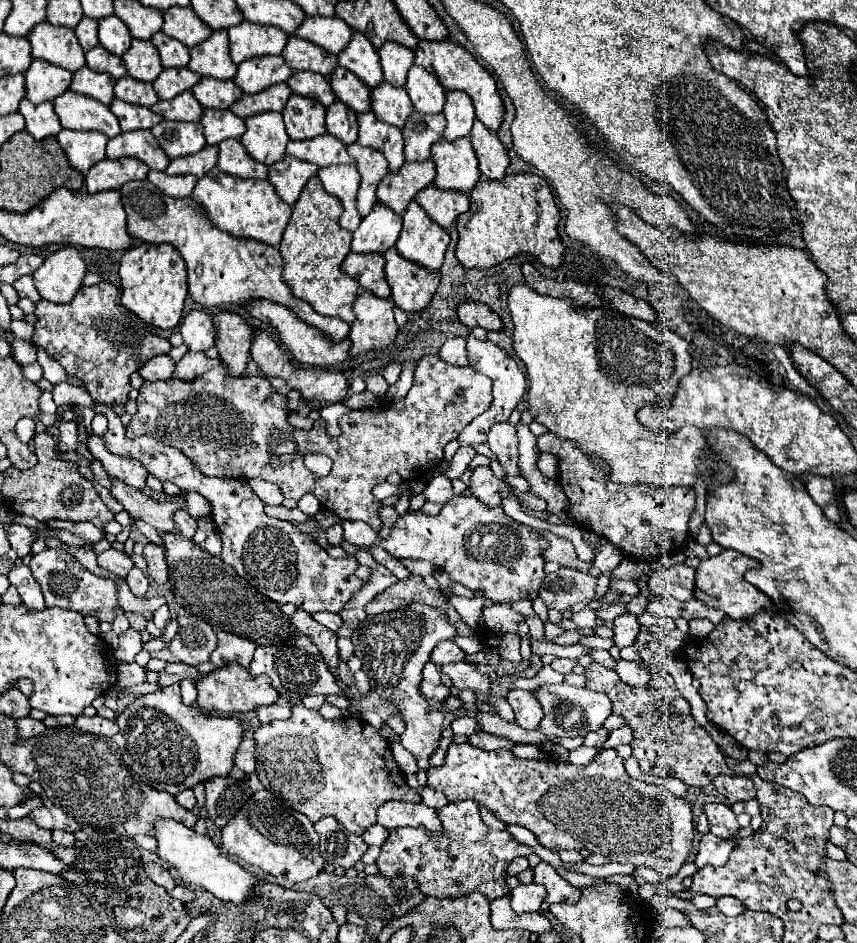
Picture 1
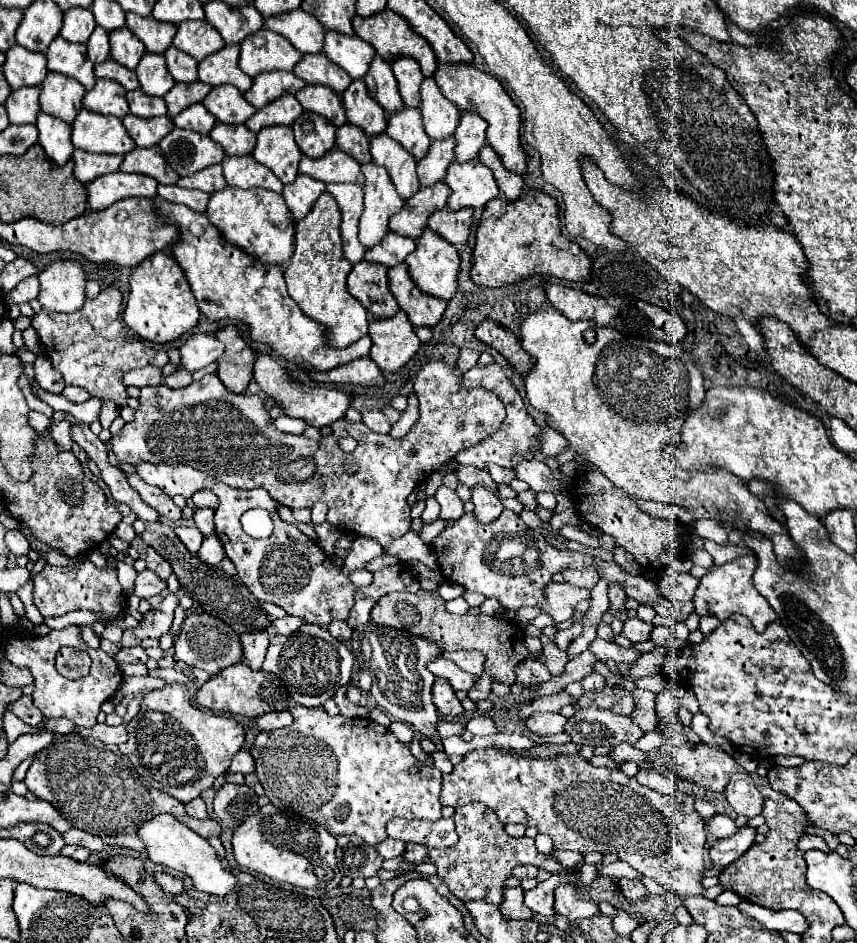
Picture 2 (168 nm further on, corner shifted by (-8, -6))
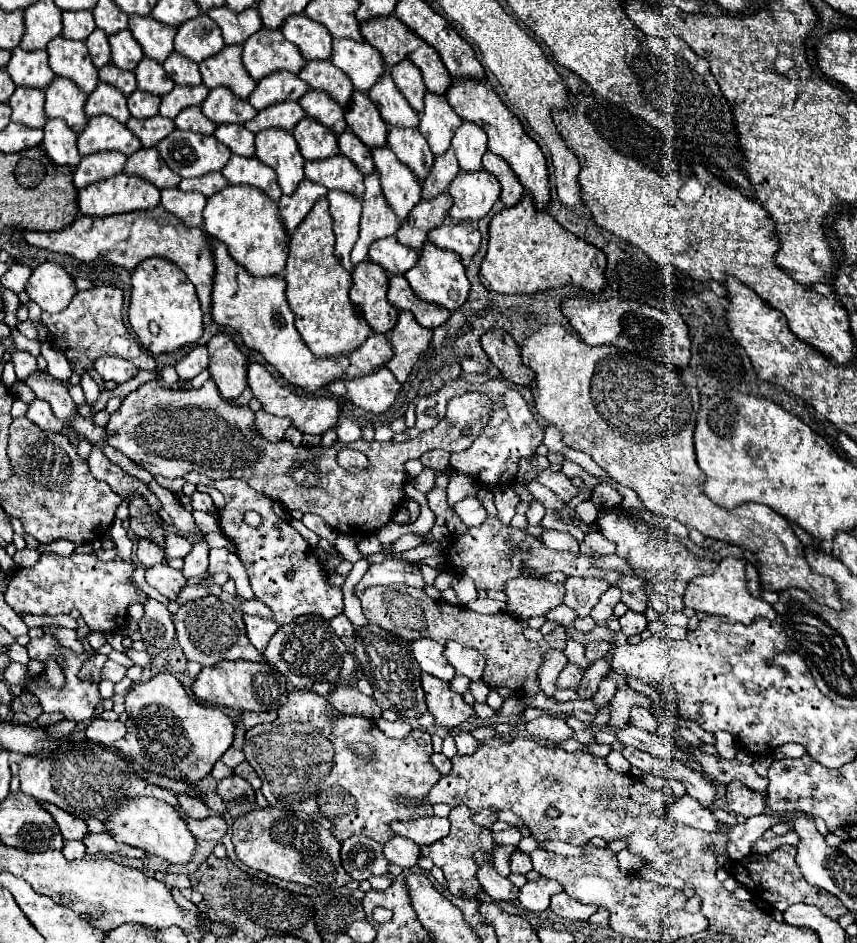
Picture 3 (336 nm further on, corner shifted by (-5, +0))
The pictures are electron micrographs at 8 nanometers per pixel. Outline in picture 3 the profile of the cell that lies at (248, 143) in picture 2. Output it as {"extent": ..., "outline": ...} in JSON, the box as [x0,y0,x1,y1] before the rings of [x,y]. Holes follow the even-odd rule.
{"extent":[213,124,255,158],"outline":[[[219,124],[213,136],[221,144],[229,146],[233,154],[247,156],[247,158],[255,154],[255,146],[253,146],[255,134],[249,132],[249,130],[245,130],[243,124]]]}

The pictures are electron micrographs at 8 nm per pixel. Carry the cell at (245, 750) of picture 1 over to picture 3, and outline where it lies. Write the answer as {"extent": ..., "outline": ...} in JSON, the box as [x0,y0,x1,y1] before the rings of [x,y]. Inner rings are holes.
{"extent":[221,748,245,768],"outline":[[[229,748],[223,756],[221,756],[221,760],[227,764],[227,766],[231,766],[231,768],[235,768],[237,764],[241,764],[243,760],[245,760],[245,756],[243,756],[243,752],[241,750],[235,750],[235,748]]]}

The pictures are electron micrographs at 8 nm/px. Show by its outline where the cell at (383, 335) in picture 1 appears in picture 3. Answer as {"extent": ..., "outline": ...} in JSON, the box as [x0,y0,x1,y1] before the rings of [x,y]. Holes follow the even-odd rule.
{"extent":[385,312,433,382],"outline":[[[399,312],[395,328],[389,332],[389,344],[393,348],[393,358],[385,364],[399,382],[405,382],[419,354],[429,348],[433,330],[423,328],[413,314]]]}

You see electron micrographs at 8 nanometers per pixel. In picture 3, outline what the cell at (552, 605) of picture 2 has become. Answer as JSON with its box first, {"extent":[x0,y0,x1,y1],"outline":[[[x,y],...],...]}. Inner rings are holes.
{"extent":[505,578,565,620],"outline":[[[513,578],[505,584],[505,594],[509,598],[507,612],[519,620],[529,616],[547,616],[555,606],[563,604],[565,586],[551,584],[545,578]]]}

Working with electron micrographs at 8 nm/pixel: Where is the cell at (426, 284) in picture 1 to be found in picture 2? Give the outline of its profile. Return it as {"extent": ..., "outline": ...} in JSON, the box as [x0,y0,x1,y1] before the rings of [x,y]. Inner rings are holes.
{"extent":[388,264,446,328],"outline":[[[398,264],[396,268],[388,270],[388,284],[400,310],[408,314],[414,326],[434,328],[440,322],[446,310],[446,302],[440,298],[430,298],[428,294],[420,292],[412,282],[406,264]]]}

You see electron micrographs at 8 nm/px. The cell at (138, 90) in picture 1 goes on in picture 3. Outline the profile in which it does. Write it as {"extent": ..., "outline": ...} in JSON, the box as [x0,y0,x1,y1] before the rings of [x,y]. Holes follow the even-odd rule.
{"extent":[127,90,161,118],"outline":[[[135,90],[129,98],[127,98],[127,106],[133,118],[151,118],[159,112],[159,102],[161,98],[155,94],[145,94],[141,90]]]}

